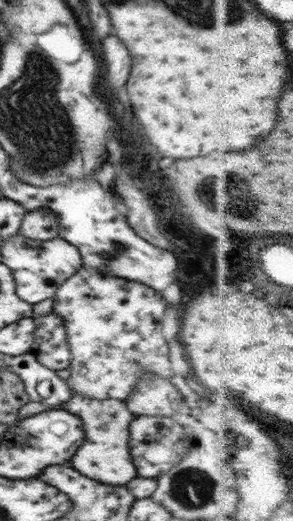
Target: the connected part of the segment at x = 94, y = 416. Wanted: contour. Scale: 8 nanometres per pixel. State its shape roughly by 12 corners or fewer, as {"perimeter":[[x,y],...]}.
{"perimeter":[[78,393],[65,410],[82,419],[79,474],[125,485],[138,477],[129,455],[133,415],[121,399]]}

